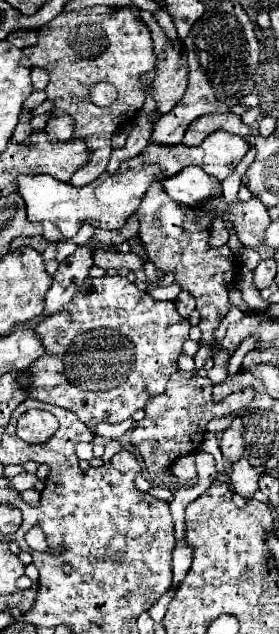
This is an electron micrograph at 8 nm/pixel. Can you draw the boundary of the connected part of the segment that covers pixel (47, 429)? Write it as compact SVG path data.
M30 409L24 413L24 417L30 417L30 443L42 443L48 441L48 437L54 435L58 429L58 421L52 413Z

